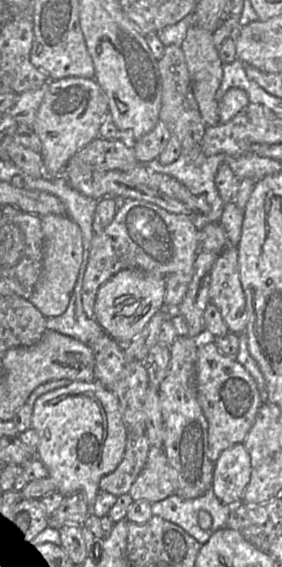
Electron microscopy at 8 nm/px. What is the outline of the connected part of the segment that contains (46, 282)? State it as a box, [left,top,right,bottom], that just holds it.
[28,214,83,318]

